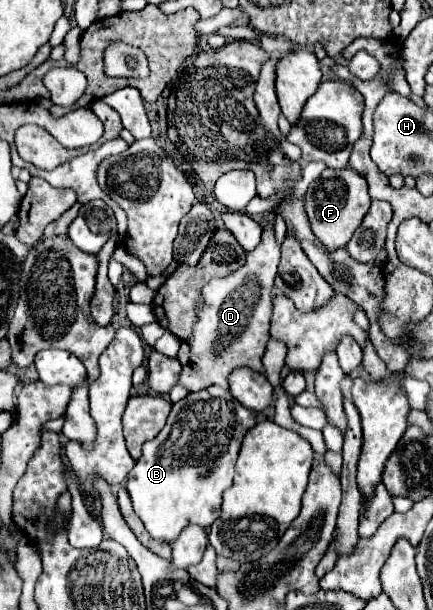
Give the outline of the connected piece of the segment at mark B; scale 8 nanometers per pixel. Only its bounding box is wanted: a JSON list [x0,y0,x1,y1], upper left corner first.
[125,386,257,570]

